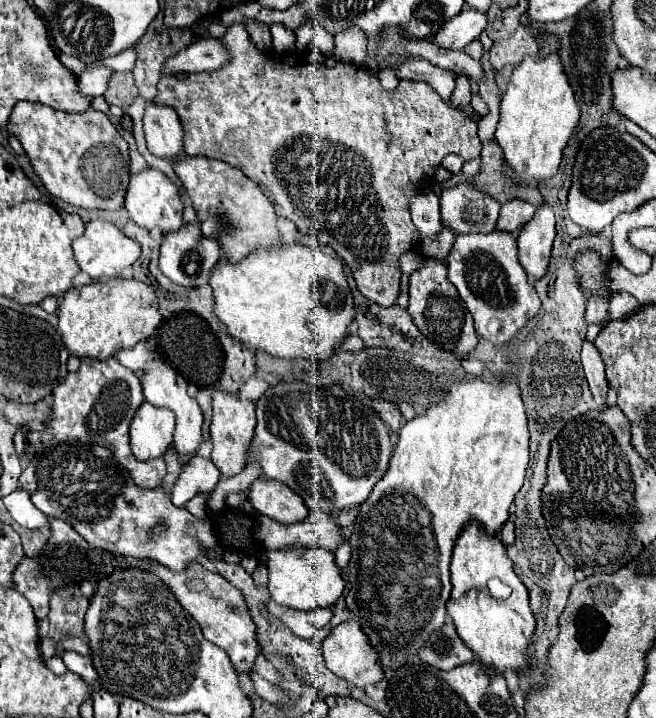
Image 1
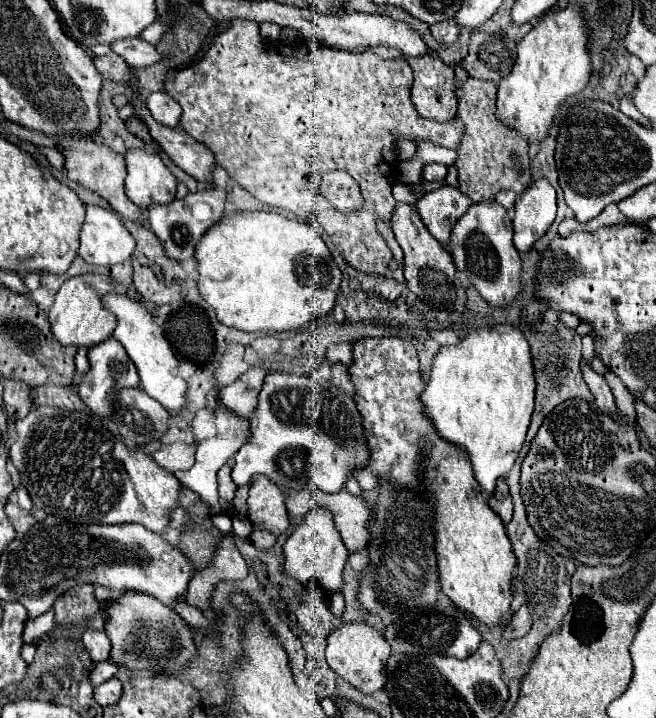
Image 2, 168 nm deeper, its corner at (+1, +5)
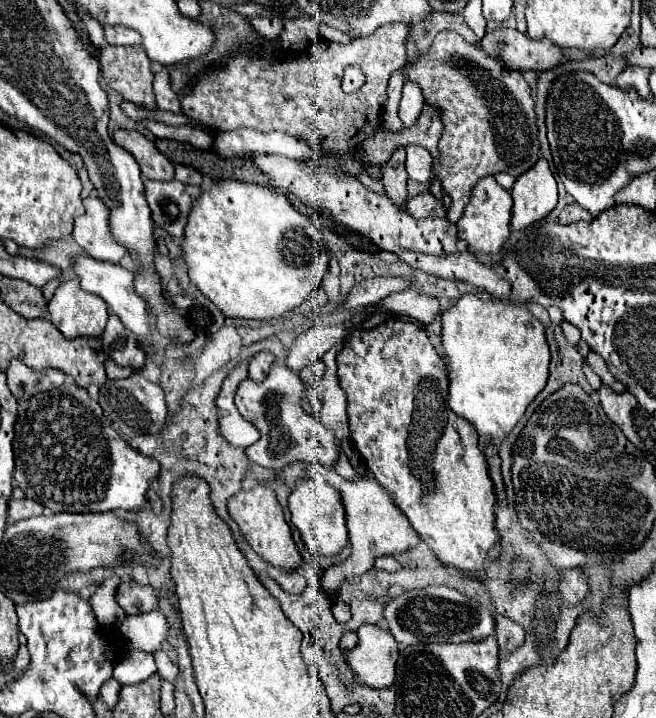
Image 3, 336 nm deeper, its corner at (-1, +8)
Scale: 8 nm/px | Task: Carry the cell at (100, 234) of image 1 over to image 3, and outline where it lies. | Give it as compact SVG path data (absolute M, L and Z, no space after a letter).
M84 198L84 206L86 214L74 222L74 240L88 256L118 264L126 248L110 232L110 210L98 198Z

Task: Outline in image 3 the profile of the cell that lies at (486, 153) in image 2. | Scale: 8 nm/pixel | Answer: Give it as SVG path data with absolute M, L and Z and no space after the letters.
M440 32L434 38L434 44L428 54L422 54L416 66L408 68L408 80L420 84L426 102L436 104L442 108L442 122L444 130L438 142L440 160L434 164L434 176L440 176L442 188L448 192L452 204L448 208L448 220L458 222L474 184L480 178L494 176L498 172L512 174L518 178L526 170L530 170L538 162L540 142L536 138L536 114L534 114L534 100L532 90L518 70L504 70L498 60L492 60L478 44L468 44L456 32Z

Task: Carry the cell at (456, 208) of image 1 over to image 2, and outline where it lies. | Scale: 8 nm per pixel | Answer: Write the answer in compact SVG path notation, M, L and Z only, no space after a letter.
M448 185L440 187L438 191L426 193L416 203L422 223L426 225L430 235L442 245L448 243L454 223L466 213L470 205L472 201L468 201L468 197Z

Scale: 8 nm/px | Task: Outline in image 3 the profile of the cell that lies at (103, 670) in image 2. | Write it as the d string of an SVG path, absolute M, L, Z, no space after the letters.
M132 650L130 654L122 654L120 660L114 666L112 676L120 682L120 684L138 684L146 678L150 678L156 672L156 662L152 654L140 652L140 650Z

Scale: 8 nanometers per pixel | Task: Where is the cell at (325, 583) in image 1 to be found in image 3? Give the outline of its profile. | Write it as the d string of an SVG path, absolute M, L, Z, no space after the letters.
M304 478L296 482L290 498L288 498L288 508L292 512L292 524L300 530L304 536L304 542L316 556L326 556L332 558L340 554L340 550L348 544L348 530L346 530L346 520L344 520L344 506L340 502L338 492L326 484L322 478Z

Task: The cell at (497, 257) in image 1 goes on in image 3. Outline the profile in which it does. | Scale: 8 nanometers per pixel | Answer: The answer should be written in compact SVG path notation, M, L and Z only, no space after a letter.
M482 178L474 190L472 198L464 208L462 218L458 220L458 238L468 244L470 252L500 252L504 242L510 238L510 210L512 210L512 196L504 190L494 178Z

